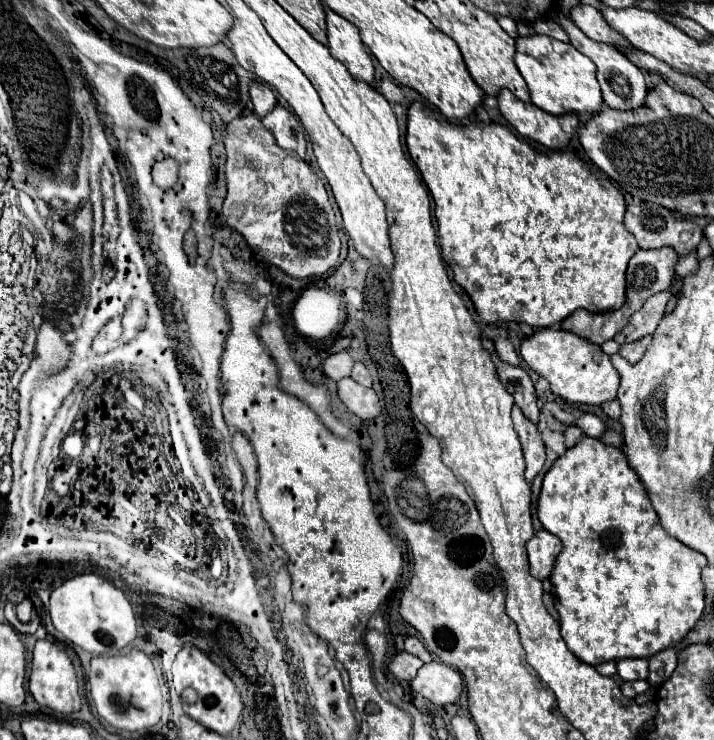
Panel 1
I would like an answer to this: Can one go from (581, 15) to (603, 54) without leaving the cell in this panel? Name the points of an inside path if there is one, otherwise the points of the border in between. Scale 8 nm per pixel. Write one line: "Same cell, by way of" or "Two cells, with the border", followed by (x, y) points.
Two cells, with the border (570, 18), (573, 24), (591, 40), (618, 47)

